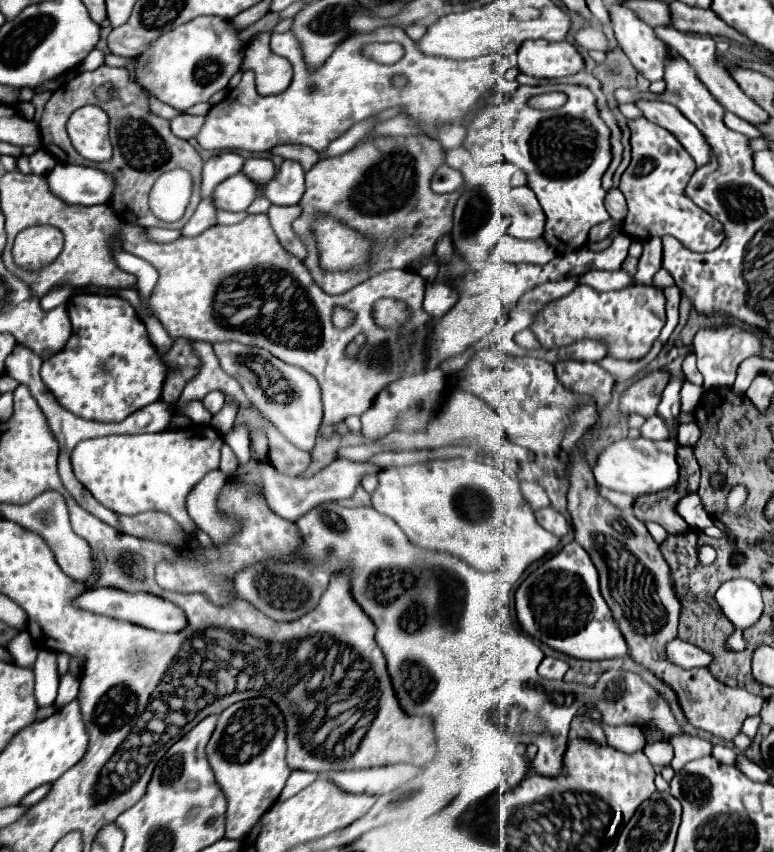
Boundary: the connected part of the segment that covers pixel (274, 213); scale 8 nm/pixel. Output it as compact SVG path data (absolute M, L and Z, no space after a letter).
M270 206L268 210L268 218L270 224L280 240L280 244L296 258L304 258L306 256L306 248L302 246L302 242L296 238L296 234L292 232L292 222L300 216L300 206Z

